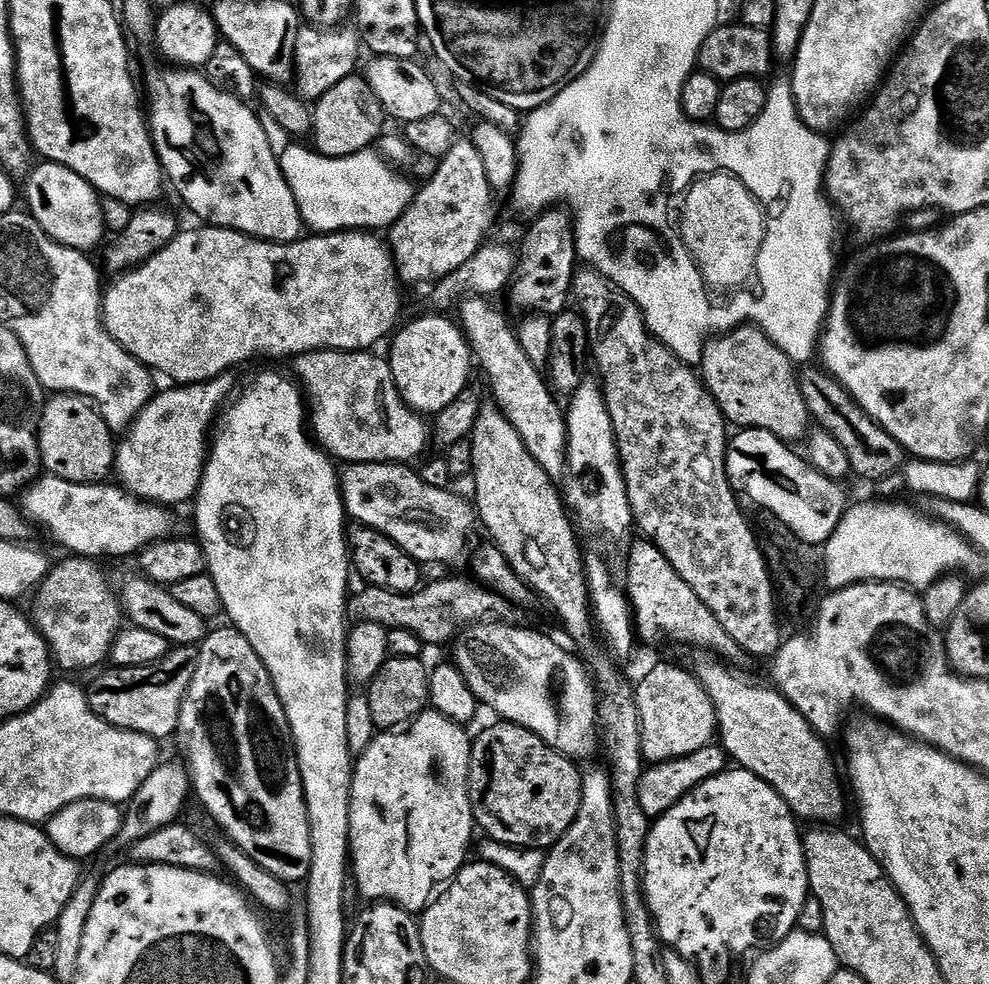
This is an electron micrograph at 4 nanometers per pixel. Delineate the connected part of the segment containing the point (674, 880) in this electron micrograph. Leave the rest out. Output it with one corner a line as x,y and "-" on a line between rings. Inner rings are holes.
732,766
720,772
717,776
711,776
703,783
693,788
691,792
684,793
680,800
671,804
665,812
659,813
651,821
648,837
644,846
644,897
648,903
648,909
652,915
652,921
656,923
656,933
660,935
661,941
669,949
675,950
681,956
688,954
700,954
706,941
713,941
724,936
728,928
736,928
736,924
744,924
748,916
752,916
752,908
756,908
756,916
760,916
760,900
768,904
768,900
776,900
776,896
784,896
784,900
796,900
796,904
804,904
810,895
808,887
808,864
804,861
804,841
802,839
802,828
799,828
797,817
789,808
786,801
771,787
761,776
755,772
748,771
741,766

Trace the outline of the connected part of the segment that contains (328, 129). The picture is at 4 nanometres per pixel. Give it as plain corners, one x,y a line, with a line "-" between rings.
353,74
344,77
344,79
330,87
327,92
315,101
311,131
314,141
312,142
315,149
324,156
343,156
350,154
373,145
383,135
384,129
382,129
382,124
384,120
386,121
386,113
383,107
376,104
376,99
371,86
368,84
367,77
360,74

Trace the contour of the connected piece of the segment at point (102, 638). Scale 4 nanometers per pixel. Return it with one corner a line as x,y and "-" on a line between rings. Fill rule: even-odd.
72,554
69,560
64,560
61,564
53,563
49,567
47,576
40,581
35,589
36,601
32,604
31,619
36,625
36,629
44,635
44,640
52,654
52,659
57,665
64,668
88,668
91,664
96,664
104,656
107,648
113,647
118,635
120,620
122,621
122,609
120,607
120,597
117,589
112,588
108,581
108,576
95,564
95,559
84,554

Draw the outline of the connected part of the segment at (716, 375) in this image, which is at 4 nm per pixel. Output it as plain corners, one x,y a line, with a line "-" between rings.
737,326
716,335
704,346
702,379
725,417
741,420
744,426
765,428
783,441
803,441
810,415
794,361
759,326

